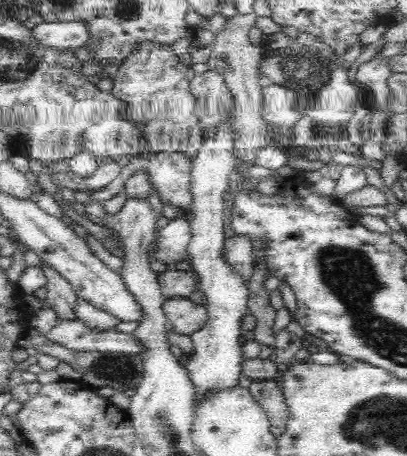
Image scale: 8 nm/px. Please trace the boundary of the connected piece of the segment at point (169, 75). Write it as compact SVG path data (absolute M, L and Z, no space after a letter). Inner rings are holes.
M142 42L128 58L124 59L113 77L109 93L124 102L124 119L130 125L146 122L147 145L156 152L182 152L188 158L196 158L203 142L203 126L196 116L196 99L190 92L189 82L196 73L183 65L180 57L165 47L153 42Z

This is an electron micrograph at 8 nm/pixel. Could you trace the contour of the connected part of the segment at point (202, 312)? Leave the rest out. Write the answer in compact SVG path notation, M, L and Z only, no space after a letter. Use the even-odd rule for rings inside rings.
M172 297L165 299L163 311L168 325L175 328L176 333L191 335L200 330L207 319L207 308L194 303L188 297Z

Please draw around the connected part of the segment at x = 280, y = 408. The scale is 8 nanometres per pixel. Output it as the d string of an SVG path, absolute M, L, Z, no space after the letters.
M254 380L249 386L250 395L264 409L270 421L271 431L279 437L284 434L289 419L289 410L285 404L282 387L273 380Z

